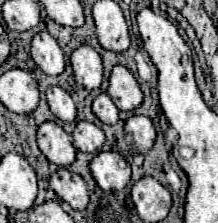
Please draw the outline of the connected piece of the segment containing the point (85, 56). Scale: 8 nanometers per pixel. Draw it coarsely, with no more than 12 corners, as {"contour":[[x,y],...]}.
{"contour":[[92,46],[72,52],[74,78],[88,90],[102,84],[102,58]]}

